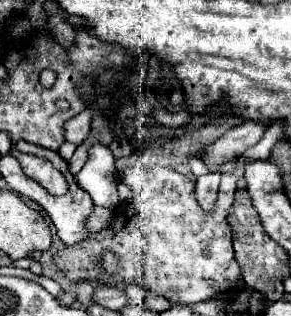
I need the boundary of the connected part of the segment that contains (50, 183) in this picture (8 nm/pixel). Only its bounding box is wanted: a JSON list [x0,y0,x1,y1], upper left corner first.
[16,153,68,195]

